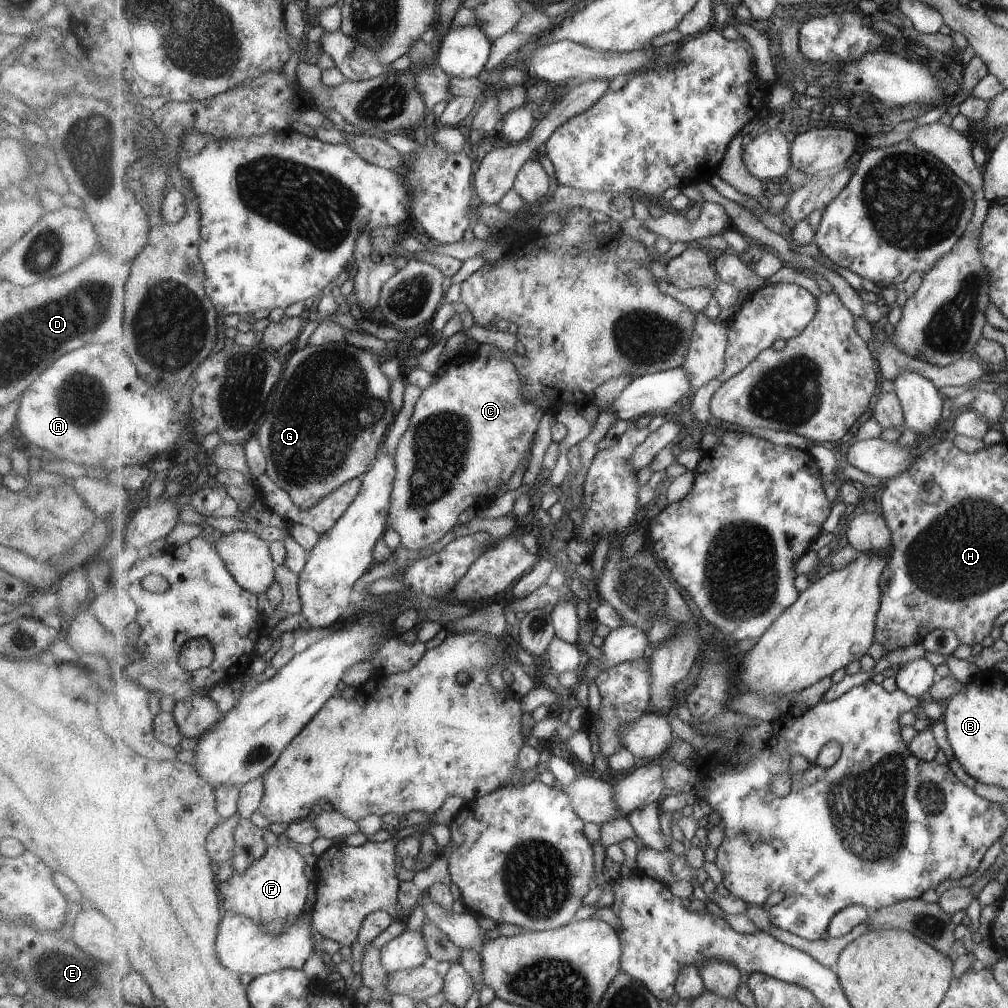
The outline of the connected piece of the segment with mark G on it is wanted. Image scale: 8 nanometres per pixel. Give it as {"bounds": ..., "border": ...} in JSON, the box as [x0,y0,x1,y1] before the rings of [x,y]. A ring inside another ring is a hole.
{"bounds":[256,342,396,510],"border":[[[345,342],[294,349],[284,361],[284,371],[274,394],[271,411],[256,437],[268,460],[266,473],[303,510],[313,508],[340,486],[367,474],[376,461],[377,453],[382,450],[396,413],[395,406],[391,405],[391,374],[381,370],[377,357],[371,350]],[[375,402],[385,402],[387,414],[379,414],[379,418],[375,418]]]}

